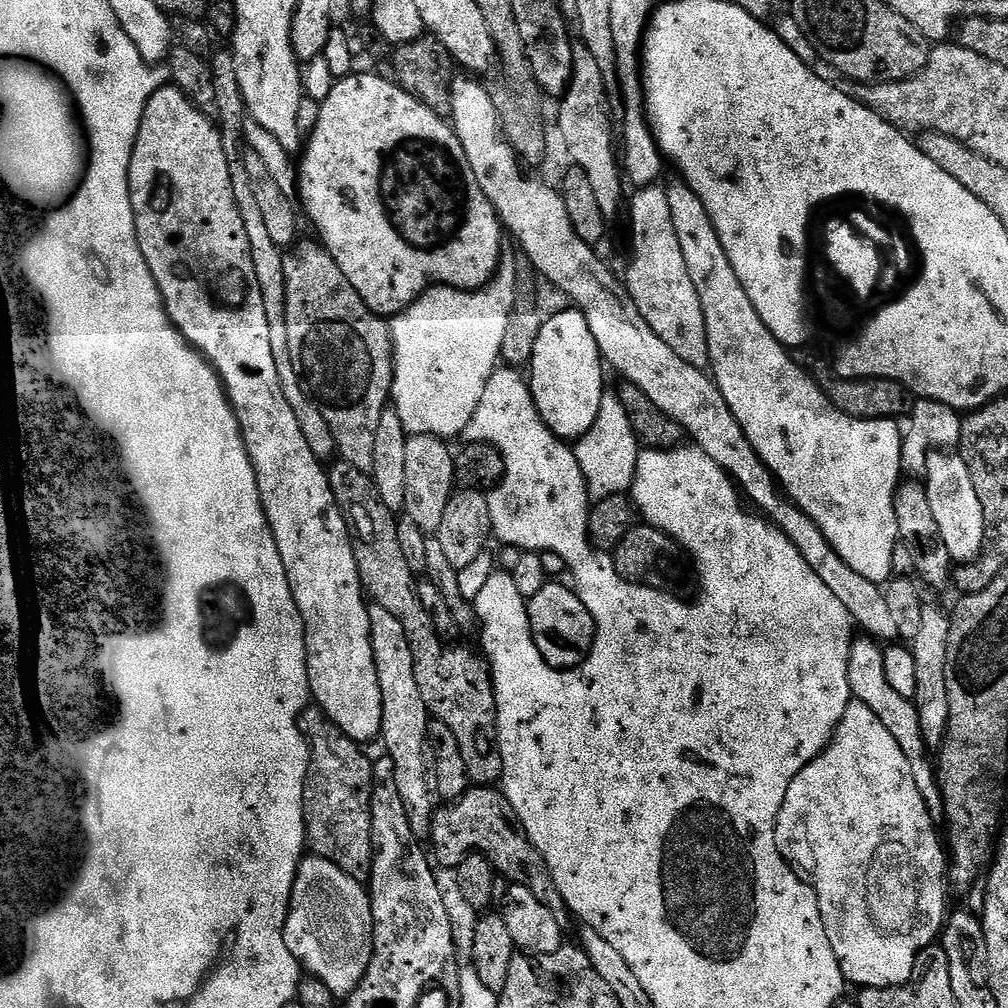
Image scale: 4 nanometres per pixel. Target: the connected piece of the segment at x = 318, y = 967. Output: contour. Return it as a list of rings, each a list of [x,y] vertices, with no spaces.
[[[315,854],[305,855],[296,871],[284,927],[286,946],[303,971],[326,982],[338,998],[347,998],[364,981],[370,966],[375,925],[369,889],[350,878],[334,861]]]

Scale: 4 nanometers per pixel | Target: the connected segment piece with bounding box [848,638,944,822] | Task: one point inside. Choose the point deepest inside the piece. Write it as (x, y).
(866, 671)

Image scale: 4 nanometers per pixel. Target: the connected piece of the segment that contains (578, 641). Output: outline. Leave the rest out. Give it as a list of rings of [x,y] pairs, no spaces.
[[[549,582],[538,590],[528,601],[528,617],[534,642],[540,651],[540,657],[551,668],[567,670],[576,668],[590,654],[592,643],[596,637],[596,623],[580,601],[579,596],[564,582]]]

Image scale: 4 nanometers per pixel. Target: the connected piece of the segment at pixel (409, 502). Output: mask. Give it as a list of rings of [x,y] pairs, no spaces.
[[[409,436],[406,442],[406,502],[404,512],[426,534],[434,534],[442,526],[442,518],[446,518],[446,506],[450,502],[452,493],[457,487],[456,462],[453,449],[448,449],[439,436]]]

